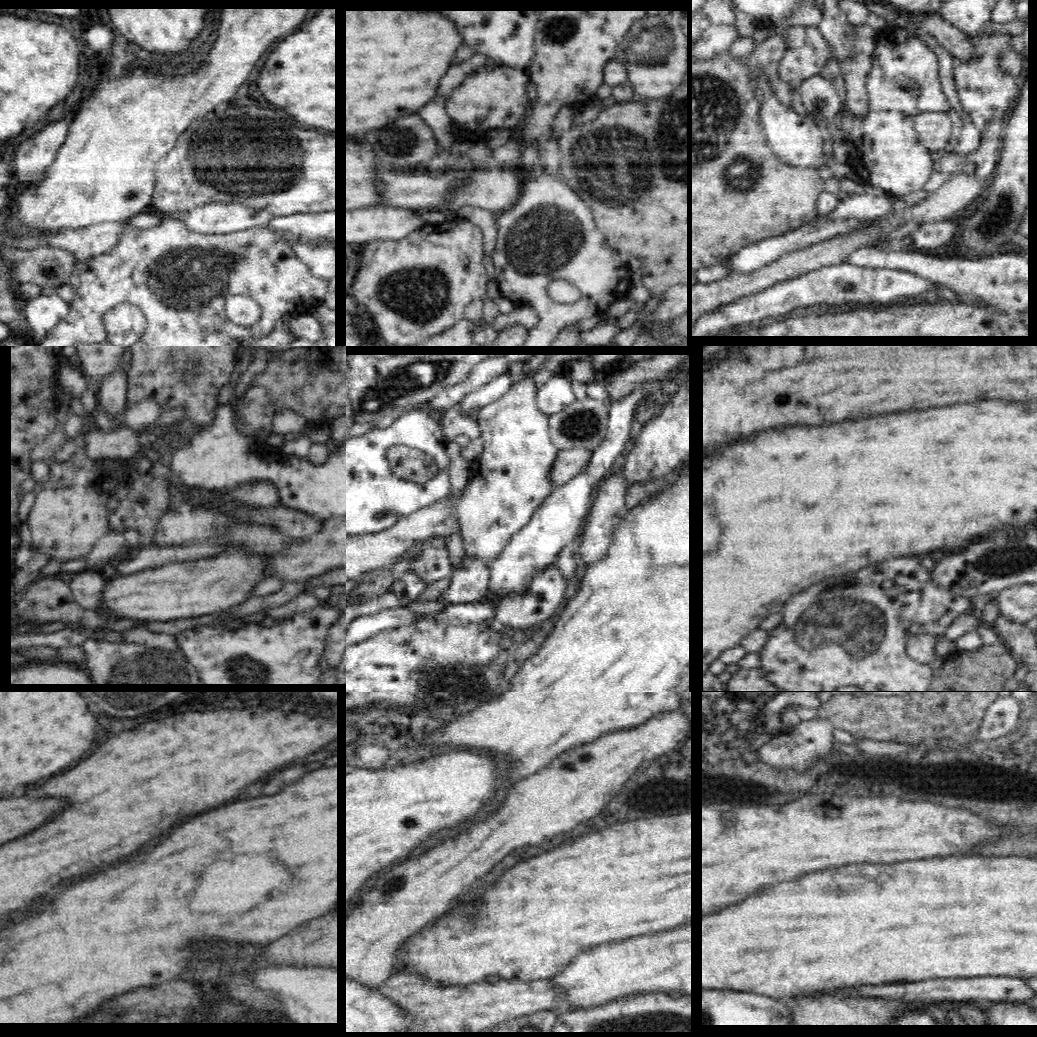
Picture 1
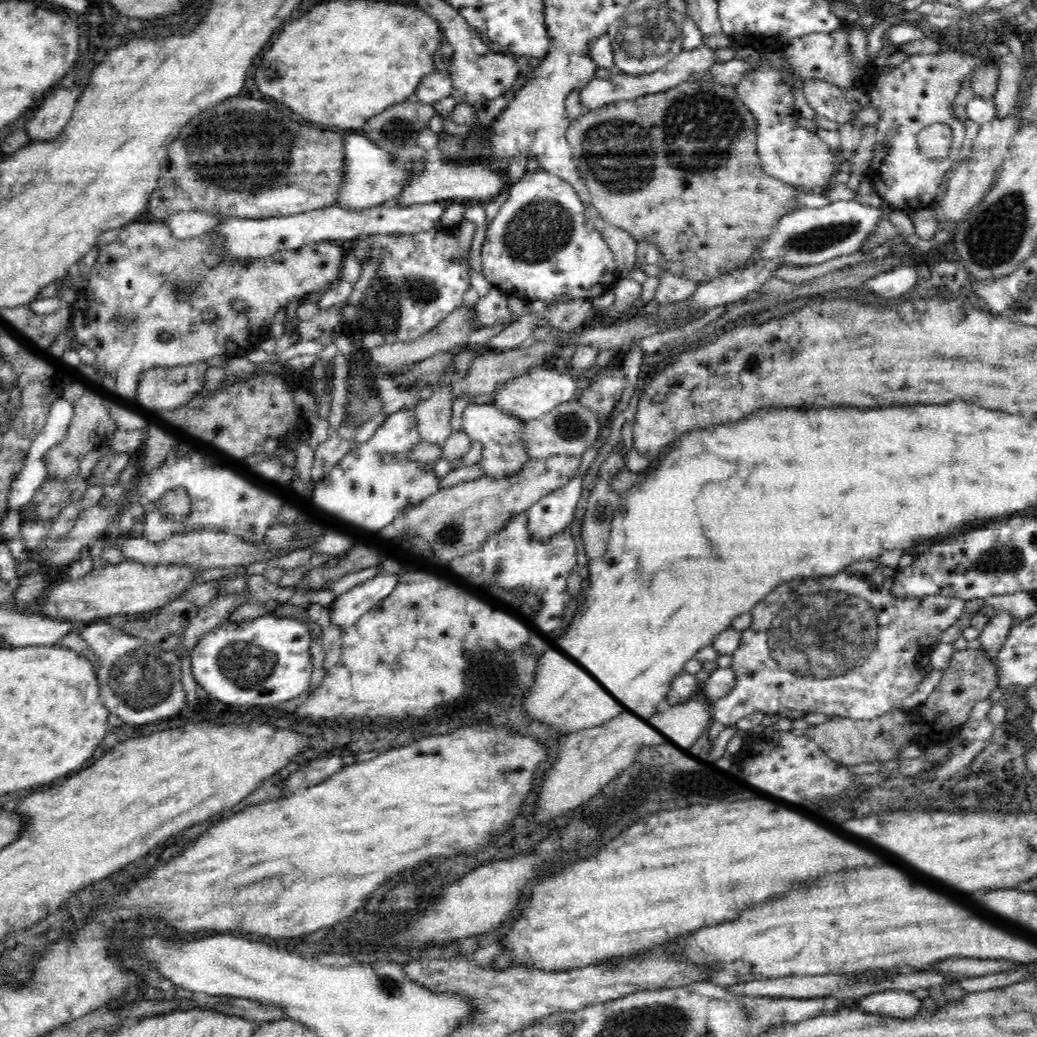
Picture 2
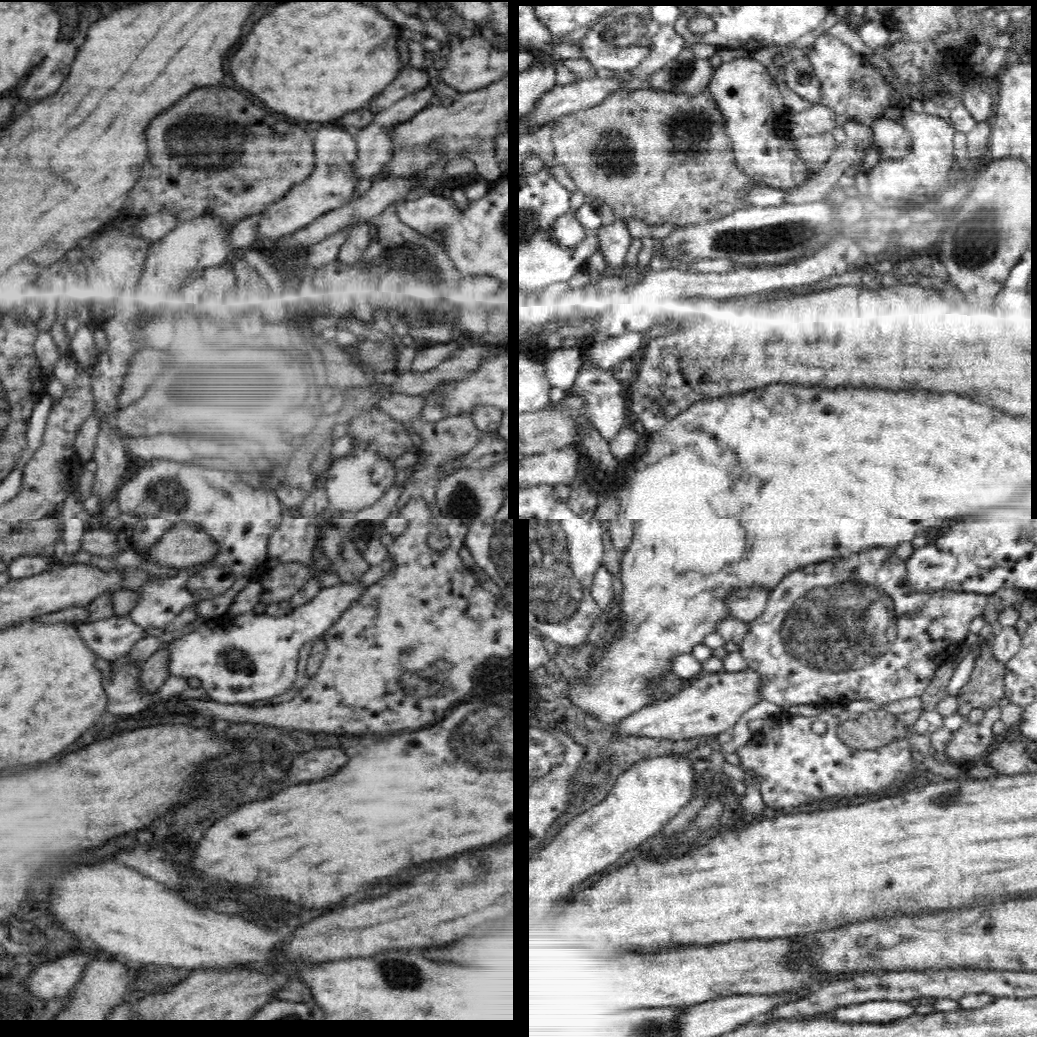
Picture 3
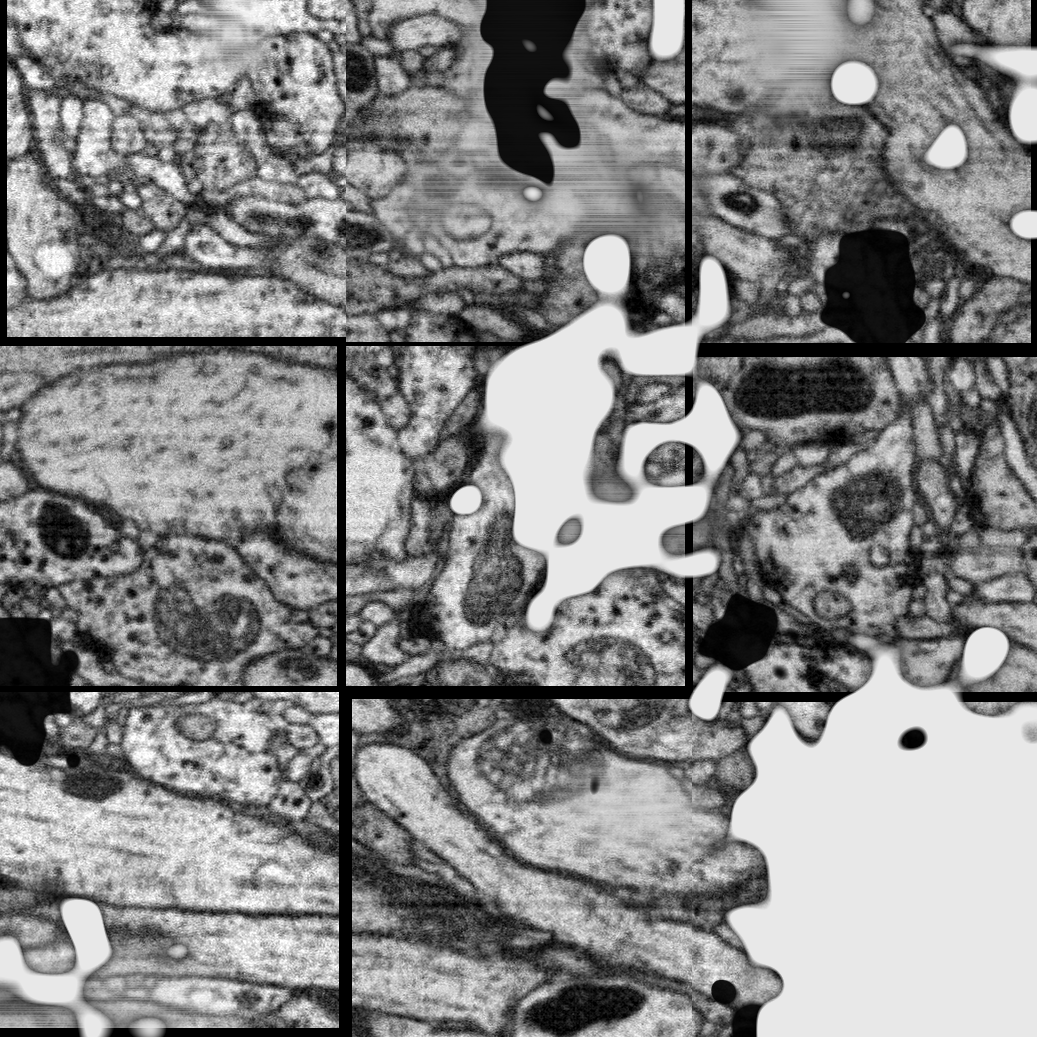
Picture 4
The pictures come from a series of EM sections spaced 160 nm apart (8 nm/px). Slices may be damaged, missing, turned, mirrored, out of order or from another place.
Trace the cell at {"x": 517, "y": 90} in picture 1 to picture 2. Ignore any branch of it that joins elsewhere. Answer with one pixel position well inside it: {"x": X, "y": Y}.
{"x": 479, "y": 75}

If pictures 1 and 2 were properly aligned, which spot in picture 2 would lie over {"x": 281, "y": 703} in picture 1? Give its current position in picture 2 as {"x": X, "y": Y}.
{"x": 298, "y": 704}

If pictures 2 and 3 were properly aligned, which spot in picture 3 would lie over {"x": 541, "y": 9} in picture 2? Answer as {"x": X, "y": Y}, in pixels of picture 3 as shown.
{"x": 530, "y": 11}

